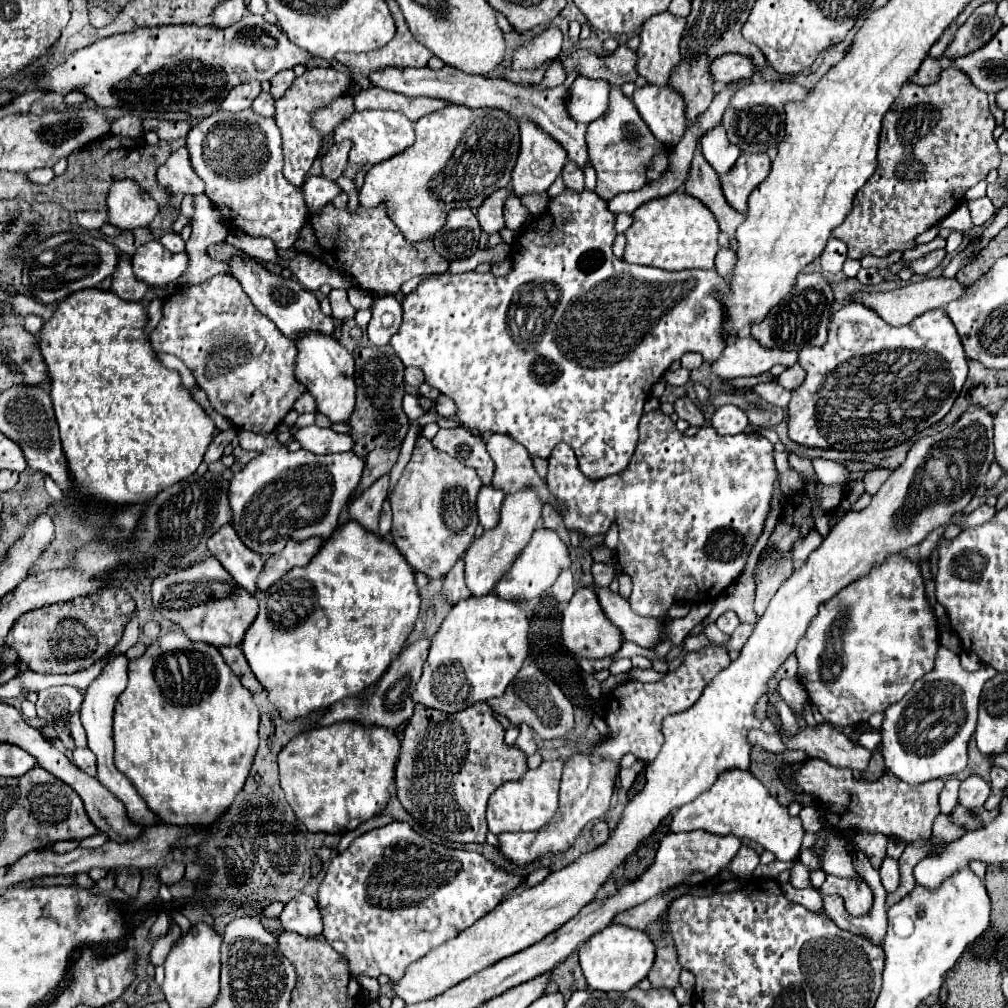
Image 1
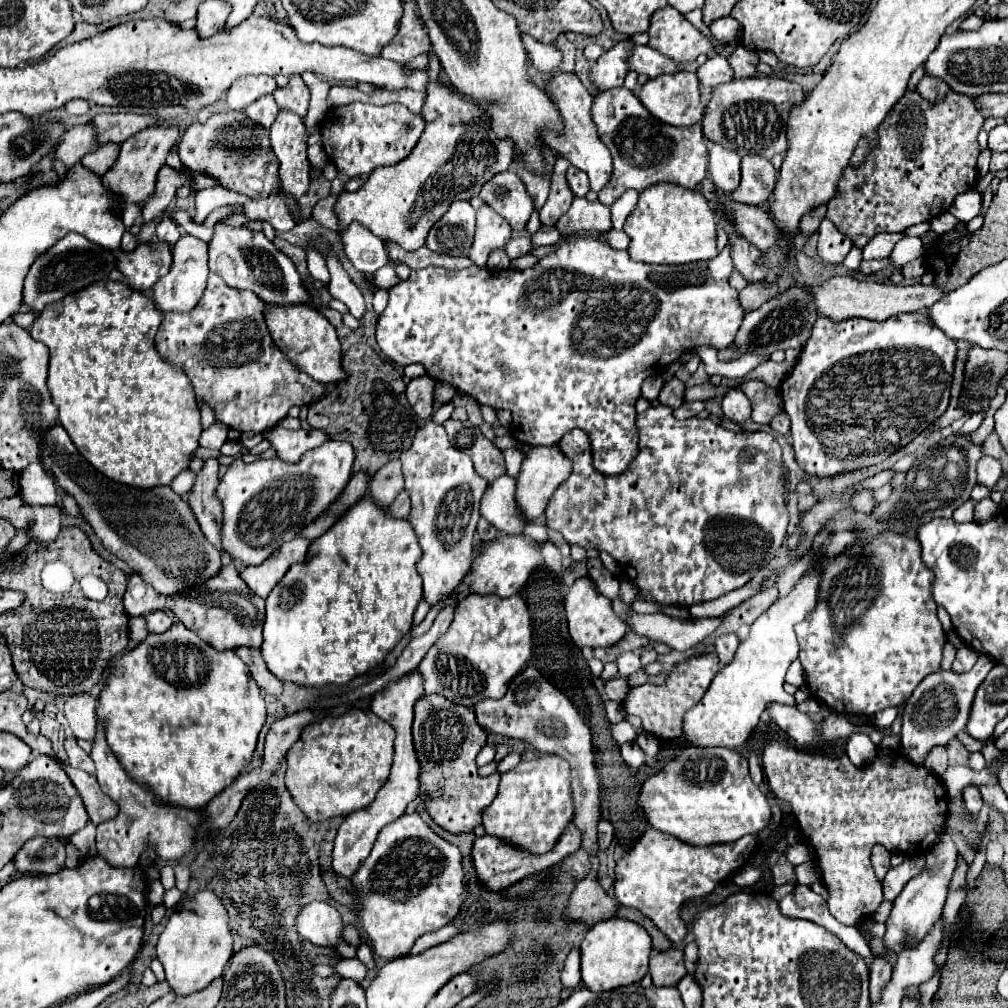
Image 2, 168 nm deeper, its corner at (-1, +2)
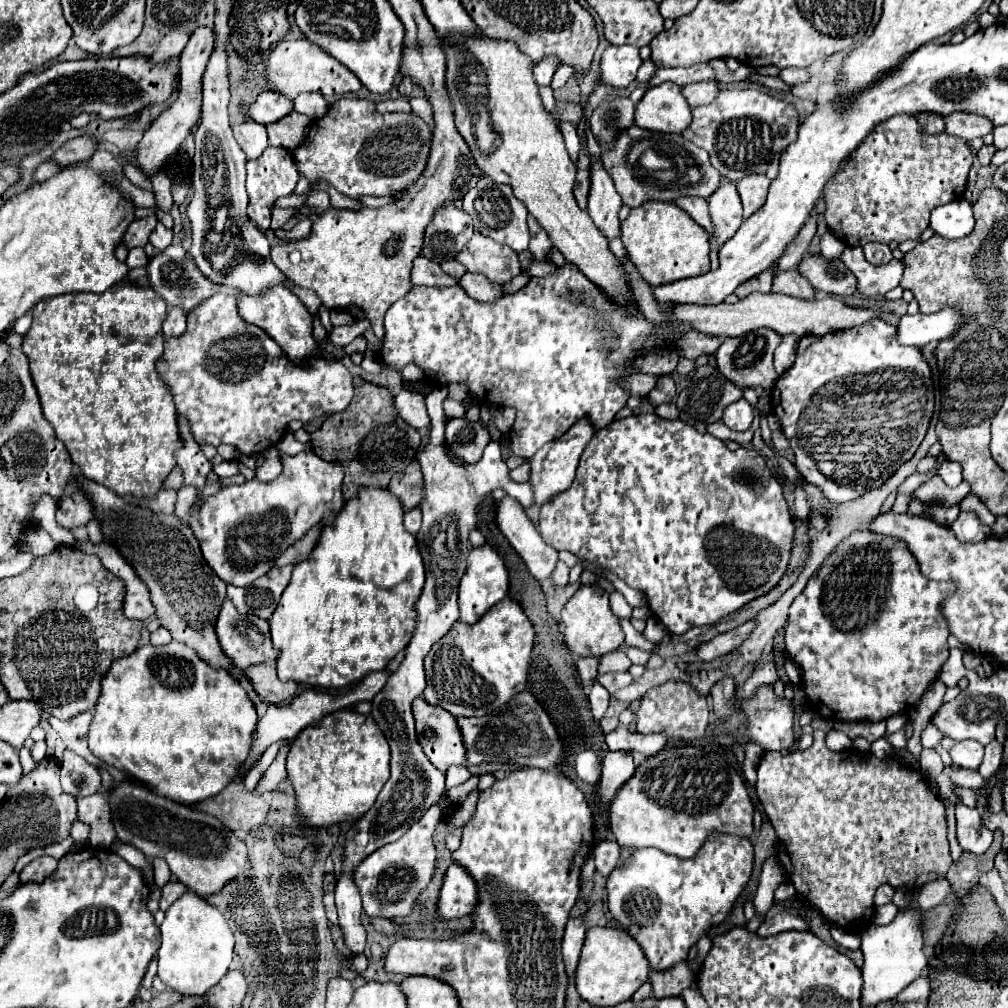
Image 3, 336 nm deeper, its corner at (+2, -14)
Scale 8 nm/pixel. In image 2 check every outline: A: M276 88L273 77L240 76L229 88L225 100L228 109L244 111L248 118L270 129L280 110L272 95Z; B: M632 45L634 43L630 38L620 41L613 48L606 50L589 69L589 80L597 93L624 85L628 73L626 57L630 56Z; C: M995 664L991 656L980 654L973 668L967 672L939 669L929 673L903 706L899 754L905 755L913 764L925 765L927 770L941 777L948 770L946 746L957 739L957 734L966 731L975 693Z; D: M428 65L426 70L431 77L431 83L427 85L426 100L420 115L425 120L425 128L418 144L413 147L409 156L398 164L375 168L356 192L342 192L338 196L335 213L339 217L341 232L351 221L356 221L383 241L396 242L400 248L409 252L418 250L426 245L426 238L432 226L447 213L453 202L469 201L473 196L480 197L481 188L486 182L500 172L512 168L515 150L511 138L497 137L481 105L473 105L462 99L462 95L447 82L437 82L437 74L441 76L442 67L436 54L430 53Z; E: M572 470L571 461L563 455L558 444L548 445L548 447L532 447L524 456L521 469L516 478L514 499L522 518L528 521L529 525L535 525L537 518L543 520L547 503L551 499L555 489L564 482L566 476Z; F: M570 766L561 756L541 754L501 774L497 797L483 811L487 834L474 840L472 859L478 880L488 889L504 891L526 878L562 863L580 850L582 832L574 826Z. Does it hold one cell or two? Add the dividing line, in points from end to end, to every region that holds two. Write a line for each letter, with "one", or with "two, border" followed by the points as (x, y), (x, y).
A: two, border (271, 94), (265, 93), (261, 95), (243, 110)
B: one
C: two, border (945, 747), (936, 746), (926, 757), (925, 764)
D: one
E: one
F: two, border (571, 823), (562, 830), (552, 847), (543, 853), (529, 851), (497, 835), (487, 834)

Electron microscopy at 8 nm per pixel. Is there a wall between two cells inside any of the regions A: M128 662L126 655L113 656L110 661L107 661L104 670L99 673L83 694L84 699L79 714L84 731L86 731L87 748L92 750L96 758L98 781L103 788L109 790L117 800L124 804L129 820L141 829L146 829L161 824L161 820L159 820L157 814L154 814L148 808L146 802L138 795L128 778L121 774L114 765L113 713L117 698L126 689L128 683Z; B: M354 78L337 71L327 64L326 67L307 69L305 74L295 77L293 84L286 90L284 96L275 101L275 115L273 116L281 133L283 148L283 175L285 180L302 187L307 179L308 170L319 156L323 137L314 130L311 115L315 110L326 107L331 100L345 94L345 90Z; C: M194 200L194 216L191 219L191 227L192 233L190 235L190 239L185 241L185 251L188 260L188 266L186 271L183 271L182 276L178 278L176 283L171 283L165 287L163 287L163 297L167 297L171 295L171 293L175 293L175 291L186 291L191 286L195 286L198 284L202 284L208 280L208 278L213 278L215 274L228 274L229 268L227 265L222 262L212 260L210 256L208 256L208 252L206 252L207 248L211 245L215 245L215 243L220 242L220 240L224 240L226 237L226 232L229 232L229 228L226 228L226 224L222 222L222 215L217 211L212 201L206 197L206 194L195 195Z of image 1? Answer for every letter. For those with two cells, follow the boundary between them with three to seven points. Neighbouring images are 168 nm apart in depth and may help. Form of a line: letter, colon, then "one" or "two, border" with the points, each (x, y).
A: one
B: one
C: one

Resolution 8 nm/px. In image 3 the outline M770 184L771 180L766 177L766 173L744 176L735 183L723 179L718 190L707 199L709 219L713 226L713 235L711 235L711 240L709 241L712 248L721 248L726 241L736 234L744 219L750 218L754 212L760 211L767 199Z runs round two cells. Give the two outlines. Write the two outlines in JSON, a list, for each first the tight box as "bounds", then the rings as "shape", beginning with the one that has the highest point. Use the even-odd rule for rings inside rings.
[{"bounds":[735,174,771,218],"shape":[[[751,174],[735,182],[743,207],[743,218],[760,211],[767,199],[771,180],[765,174]]]},{"bounds":[707,179,743,249],"shape":[[[723,179],[718,190],[707,201],[709,219],[713,226],[713,235],[709,244],[712,248],[719,249],[742,225],[743,207],[735,183],[727,179]]]}]

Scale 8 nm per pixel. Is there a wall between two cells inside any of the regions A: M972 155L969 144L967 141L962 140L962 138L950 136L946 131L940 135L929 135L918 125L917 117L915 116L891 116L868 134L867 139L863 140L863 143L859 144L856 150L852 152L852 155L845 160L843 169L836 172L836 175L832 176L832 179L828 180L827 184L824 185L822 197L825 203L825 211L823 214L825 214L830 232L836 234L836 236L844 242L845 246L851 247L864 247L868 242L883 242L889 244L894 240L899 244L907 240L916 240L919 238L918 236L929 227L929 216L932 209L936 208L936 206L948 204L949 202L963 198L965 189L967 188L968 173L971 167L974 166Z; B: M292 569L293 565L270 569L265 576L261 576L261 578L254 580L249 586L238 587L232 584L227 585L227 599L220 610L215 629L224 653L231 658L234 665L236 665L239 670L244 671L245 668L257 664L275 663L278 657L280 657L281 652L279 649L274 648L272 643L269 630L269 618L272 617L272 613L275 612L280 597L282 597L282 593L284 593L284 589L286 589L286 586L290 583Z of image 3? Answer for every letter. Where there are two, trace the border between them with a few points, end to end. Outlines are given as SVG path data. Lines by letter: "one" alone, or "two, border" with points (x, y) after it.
A: one
B: two, border (227, 599), (241, 613), (253, 614), (268, 621)

